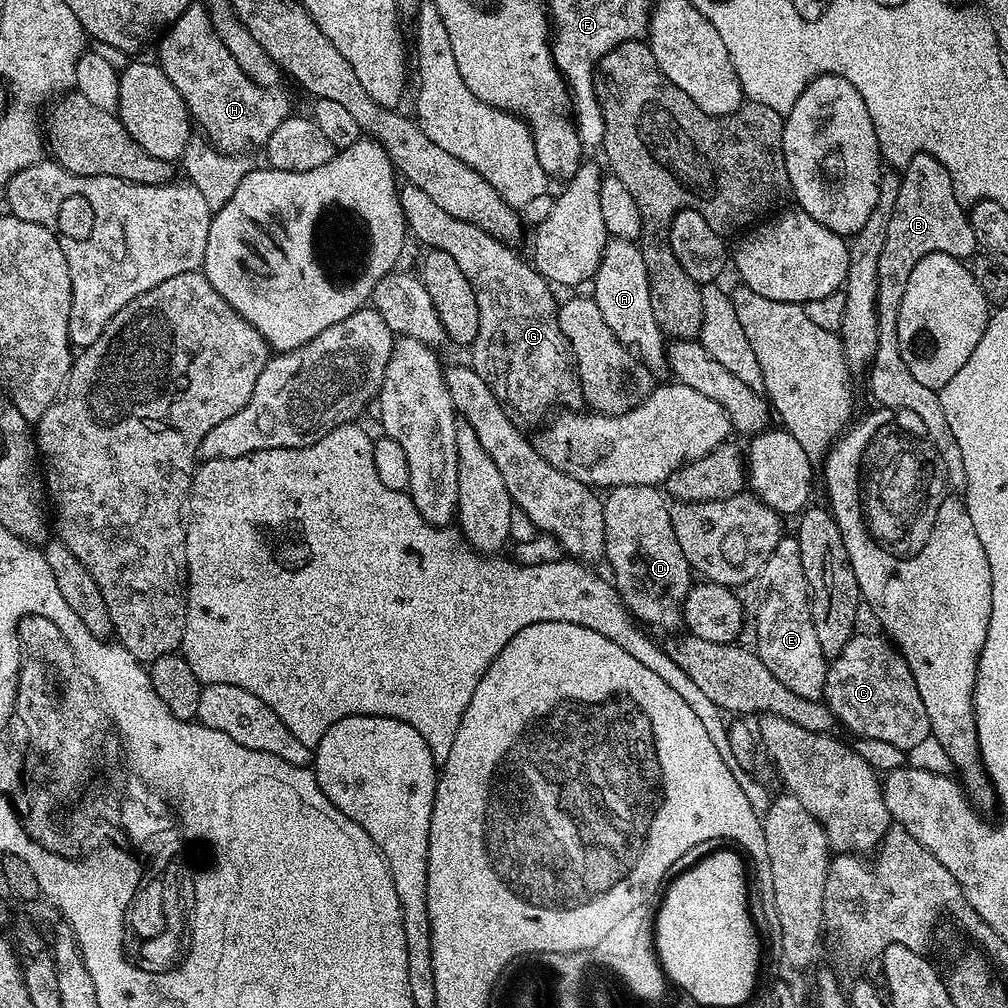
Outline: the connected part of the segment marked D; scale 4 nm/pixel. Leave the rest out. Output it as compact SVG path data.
M654 484L618 486L603 501L604 556L616 575L614 587L621 600L641 625L668 633L679 629L694 573L686 562L686 554L682 554L682 546L678 546L678 538L674 538L672 513L665 493Z

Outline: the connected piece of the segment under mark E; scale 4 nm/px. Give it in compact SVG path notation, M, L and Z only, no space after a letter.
M795 535L781 536L778 546L774 546L774 554L770 554L770 558L766 558L764 569L758 577L759 584L760 605L756 608L756 644L754 643L756 655L762 658L766 670L770 670L770 674L774 674L774 678L778 678L778 682L782 682L782 686L786 686L794 694L800 694L802 698L821 699L824 695L830 662L822 654L822 645L818 643L818 634L814 634L808 583L806 574L802 570L802 550Z

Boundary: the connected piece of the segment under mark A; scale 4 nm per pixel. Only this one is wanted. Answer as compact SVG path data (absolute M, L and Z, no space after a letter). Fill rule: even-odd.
M609 239L602 262L590 281L590 295L596 301L598 310L602 310L602 319L616 335L616 340L622 342L622 346L626 346L649 372L659 374L668 368L666 337L658 322L654 322L646 262L642 262L642 254L635 243Z

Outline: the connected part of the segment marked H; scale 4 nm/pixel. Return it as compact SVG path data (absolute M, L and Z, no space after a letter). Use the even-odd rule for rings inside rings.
M193 2L159 37L160 69L182 94L195 127L205 132L207 143L220 152L240 154L251 144L263 146L293 111L283 87L263 88L243 72L211 24L208 9ZM161 39L161 40L160 40ZM292 108L292 109L291 109ZM208 135L208 136L207 136Z

